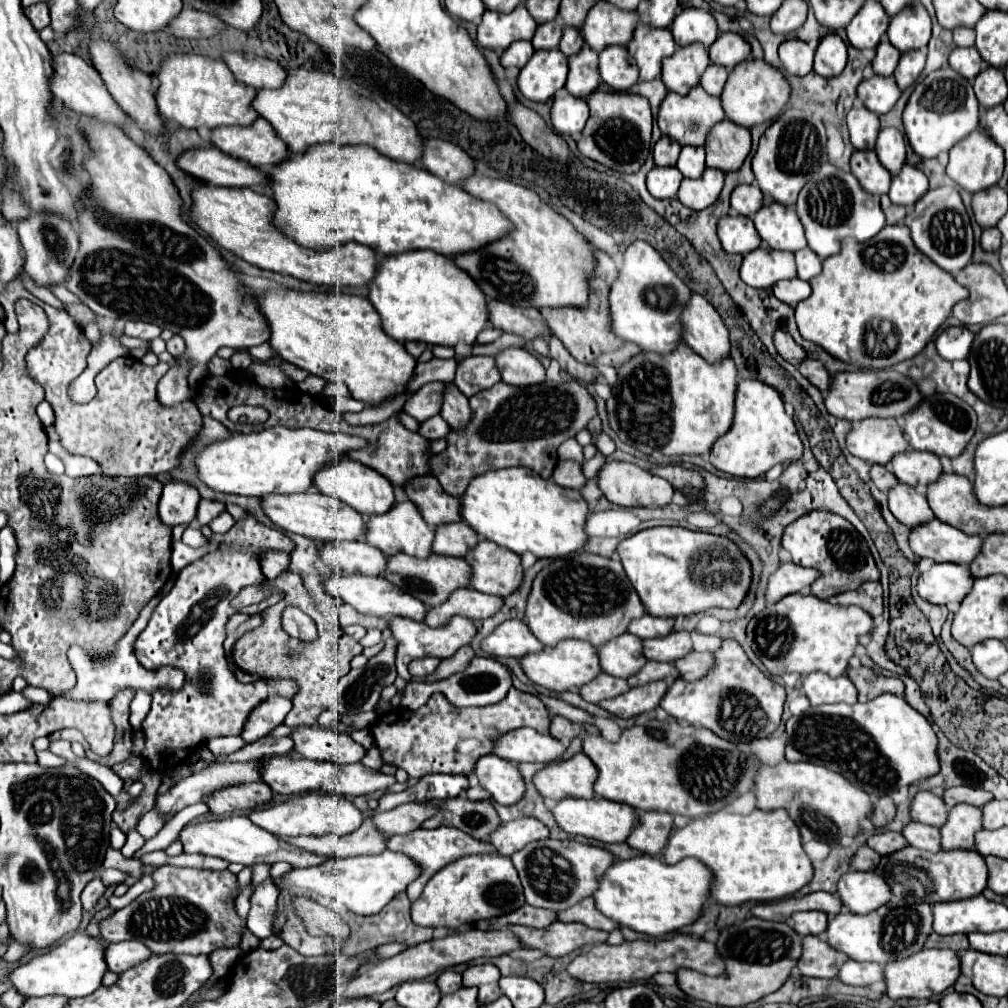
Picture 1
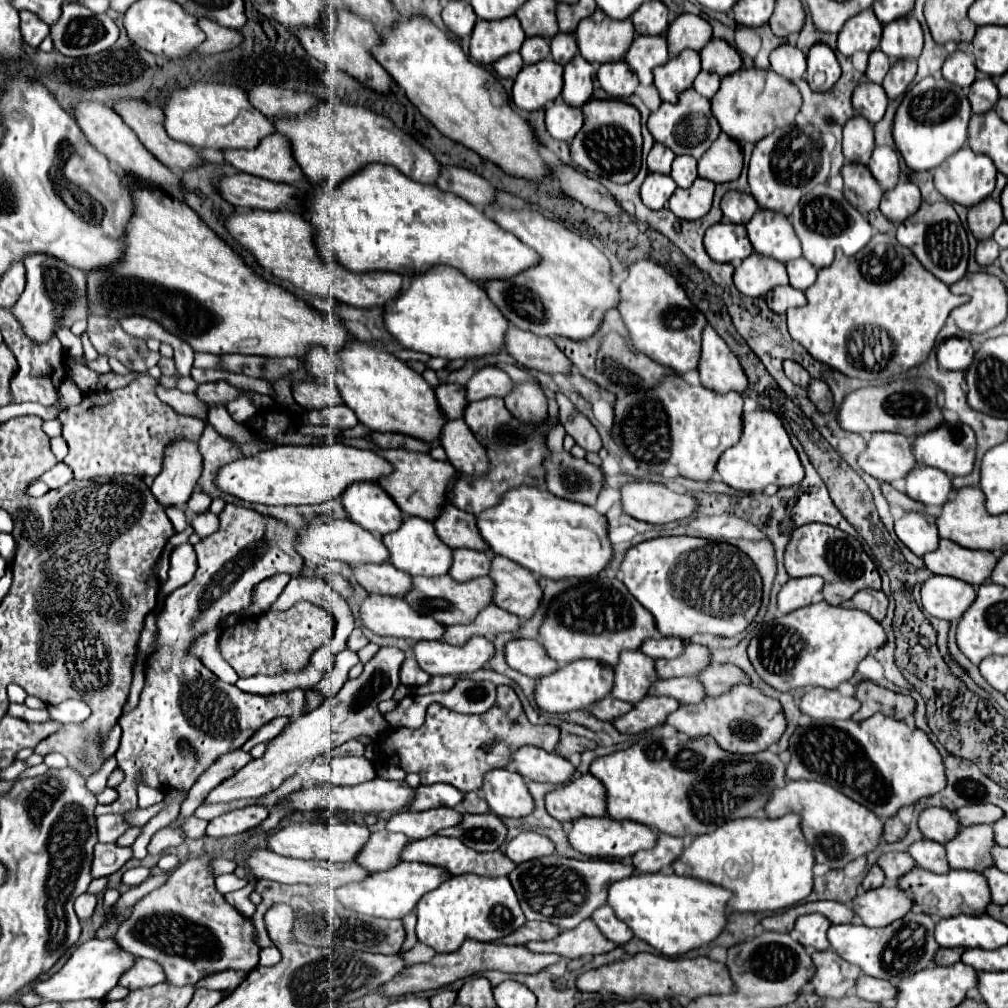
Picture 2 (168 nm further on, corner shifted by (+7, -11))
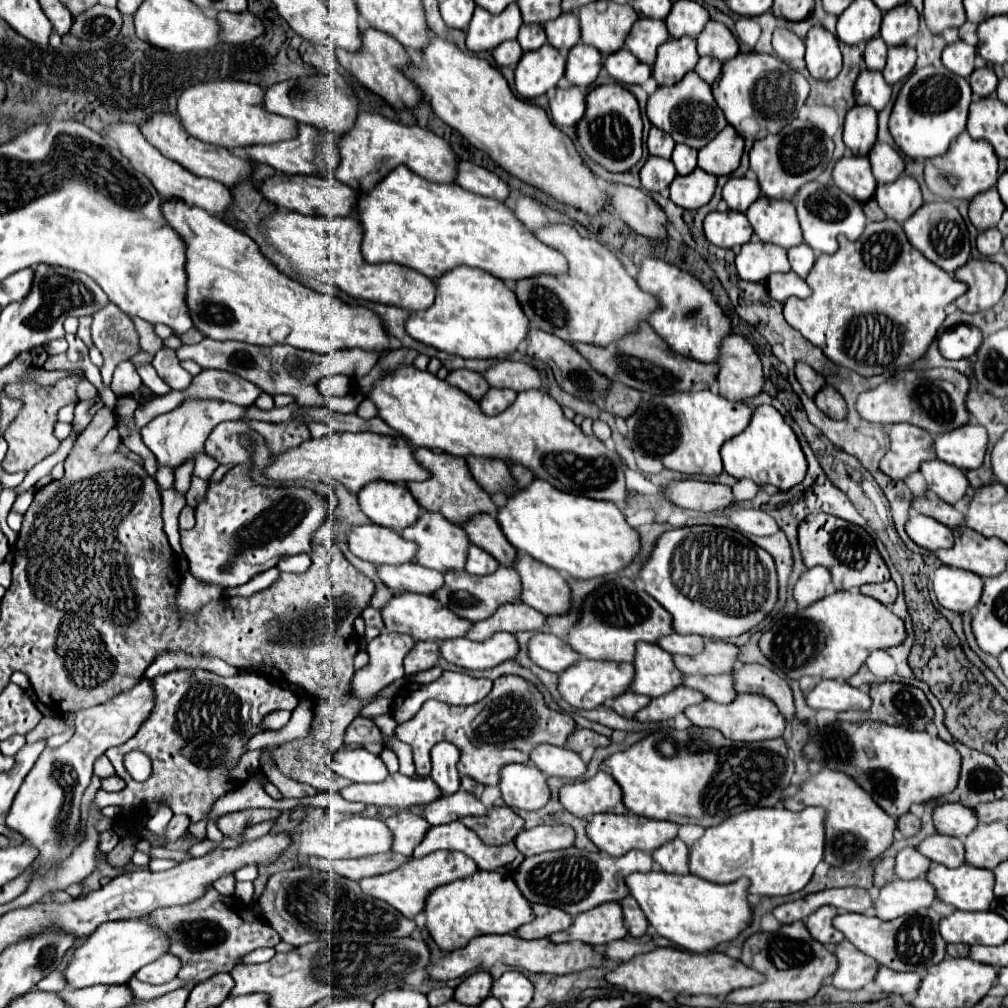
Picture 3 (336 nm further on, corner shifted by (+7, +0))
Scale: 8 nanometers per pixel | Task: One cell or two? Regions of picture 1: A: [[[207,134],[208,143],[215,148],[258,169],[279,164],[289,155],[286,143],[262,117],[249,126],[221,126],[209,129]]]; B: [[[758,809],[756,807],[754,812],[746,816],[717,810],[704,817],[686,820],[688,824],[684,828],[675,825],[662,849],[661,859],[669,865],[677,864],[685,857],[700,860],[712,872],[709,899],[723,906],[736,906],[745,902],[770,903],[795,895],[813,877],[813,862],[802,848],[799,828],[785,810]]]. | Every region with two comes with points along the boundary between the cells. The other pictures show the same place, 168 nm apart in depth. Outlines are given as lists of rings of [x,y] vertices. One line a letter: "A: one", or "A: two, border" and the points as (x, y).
A: one
B: one

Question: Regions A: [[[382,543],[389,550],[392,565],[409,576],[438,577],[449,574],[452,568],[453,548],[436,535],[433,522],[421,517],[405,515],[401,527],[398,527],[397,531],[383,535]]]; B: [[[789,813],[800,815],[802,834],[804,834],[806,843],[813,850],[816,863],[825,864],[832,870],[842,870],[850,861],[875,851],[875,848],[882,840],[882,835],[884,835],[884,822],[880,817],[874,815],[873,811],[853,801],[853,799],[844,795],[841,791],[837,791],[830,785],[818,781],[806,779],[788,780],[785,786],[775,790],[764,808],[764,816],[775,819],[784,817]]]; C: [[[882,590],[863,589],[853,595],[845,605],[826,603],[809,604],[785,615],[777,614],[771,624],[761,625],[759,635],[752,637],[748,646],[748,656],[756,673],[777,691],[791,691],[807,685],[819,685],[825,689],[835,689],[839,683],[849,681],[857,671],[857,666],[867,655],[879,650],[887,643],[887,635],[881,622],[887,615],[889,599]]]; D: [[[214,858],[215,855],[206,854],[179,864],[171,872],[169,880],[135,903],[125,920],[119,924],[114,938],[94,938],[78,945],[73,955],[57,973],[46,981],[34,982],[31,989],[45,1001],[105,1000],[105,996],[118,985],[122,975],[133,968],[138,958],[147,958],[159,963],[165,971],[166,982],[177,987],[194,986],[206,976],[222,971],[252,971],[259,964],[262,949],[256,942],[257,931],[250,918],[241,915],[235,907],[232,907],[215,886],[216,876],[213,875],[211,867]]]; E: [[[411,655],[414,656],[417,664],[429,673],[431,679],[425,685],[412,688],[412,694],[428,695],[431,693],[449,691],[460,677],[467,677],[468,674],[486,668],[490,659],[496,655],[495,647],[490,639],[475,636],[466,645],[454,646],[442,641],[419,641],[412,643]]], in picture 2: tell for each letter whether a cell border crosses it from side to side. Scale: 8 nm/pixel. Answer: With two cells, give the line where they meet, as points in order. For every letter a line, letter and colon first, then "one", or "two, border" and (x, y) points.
A: one
B: one
C: two, border (845, 605), (868, 612), (880, 622)
D: two, border (114, 938), (119, 945), (138, 957)
E: two, border (431, 676), (452, 674), (458, 677)

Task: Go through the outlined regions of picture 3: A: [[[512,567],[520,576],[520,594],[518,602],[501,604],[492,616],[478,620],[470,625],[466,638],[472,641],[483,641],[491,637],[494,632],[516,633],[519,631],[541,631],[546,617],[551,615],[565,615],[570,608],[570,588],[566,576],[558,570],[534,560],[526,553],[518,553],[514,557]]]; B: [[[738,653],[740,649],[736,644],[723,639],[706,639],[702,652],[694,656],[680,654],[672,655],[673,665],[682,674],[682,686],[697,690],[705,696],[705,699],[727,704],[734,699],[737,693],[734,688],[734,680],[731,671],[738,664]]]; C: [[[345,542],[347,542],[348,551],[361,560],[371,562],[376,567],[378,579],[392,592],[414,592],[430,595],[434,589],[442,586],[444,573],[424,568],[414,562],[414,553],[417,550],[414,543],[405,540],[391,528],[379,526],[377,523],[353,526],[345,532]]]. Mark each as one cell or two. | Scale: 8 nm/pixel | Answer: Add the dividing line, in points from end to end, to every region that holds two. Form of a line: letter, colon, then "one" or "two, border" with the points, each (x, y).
A: two, border (519, 601), (536, 609), (545, 617)
B: two, border (729, 673), (705, 674), (682, 675)
C: two, border (413, 561), (395, 564), (382, 563), (376, 567)

